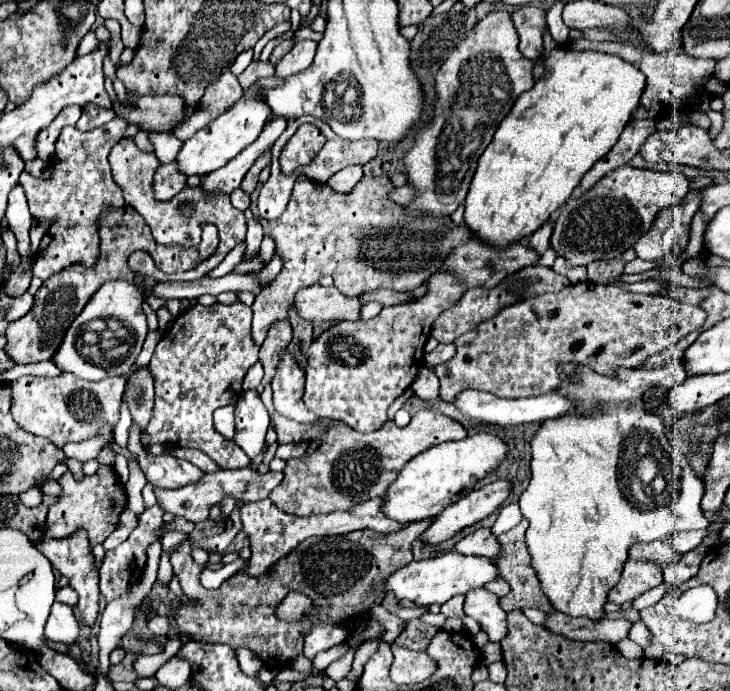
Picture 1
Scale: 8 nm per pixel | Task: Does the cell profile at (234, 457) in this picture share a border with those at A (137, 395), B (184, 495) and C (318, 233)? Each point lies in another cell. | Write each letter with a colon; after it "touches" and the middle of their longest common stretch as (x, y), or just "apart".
A: touches (153, 400)
B: touches (235, 468)
C: touches (250, 328)

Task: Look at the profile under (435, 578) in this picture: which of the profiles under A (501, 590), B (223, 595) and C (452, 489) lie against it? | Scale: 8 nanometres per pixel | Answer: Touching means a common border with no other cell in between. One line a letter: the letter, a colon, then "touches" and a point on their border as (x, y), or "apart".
A: touches (492, 581)
B: touches (393, 572)
C: apart

